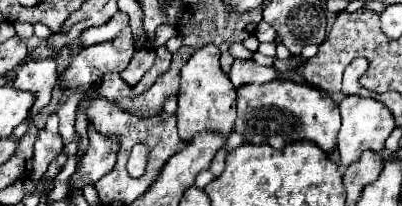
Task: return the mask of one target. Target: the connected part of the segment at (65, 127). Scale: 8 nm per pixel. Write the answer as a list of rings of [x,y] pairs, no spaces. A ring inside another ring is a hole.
[[[73,93],[59,109],[59,135],[63,143],[71,143],[75,139],[75,109],[77,109],[77,99],[81,99],[83,93]]]

